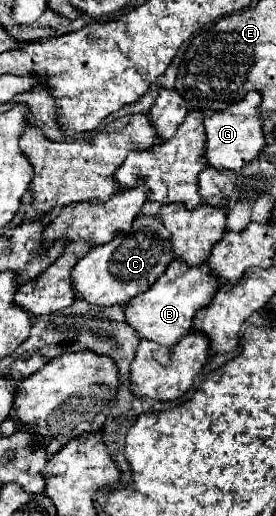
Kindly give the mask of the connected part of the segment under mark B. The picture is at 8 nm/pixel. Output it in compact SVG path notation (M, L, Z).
M174 259L166 273L146 291L128 301L126 305L126 321L138 331L142 339L152 339L160 345L174 345L180 337L188 335L192 329L192 317L198 309L212 303L218 281L206 273L206 263L200 267L190 267L182 259Z

